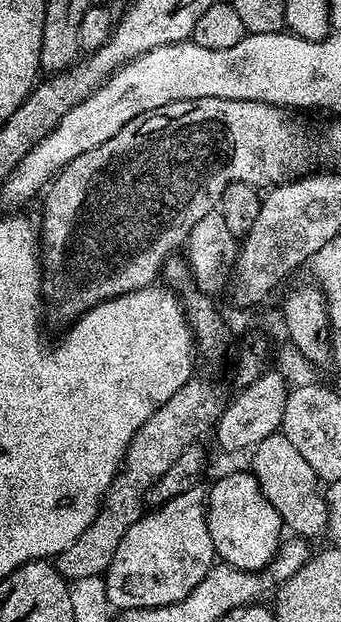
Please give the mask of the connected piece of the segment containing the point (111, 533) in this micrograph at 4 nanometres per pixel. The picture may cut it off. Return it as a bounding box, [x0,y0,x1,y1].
[54,376,222,580]

